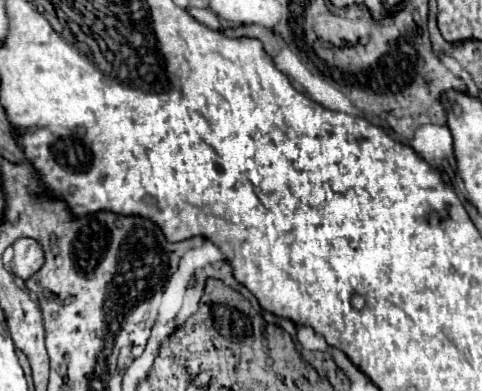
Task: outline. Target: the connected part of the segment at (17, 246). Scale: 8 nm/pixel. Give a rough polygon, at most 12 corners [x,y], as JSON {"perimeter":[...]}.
{"perimeter":[[34,238],[14,244],[14,274],[28,280],[44,266]]}

